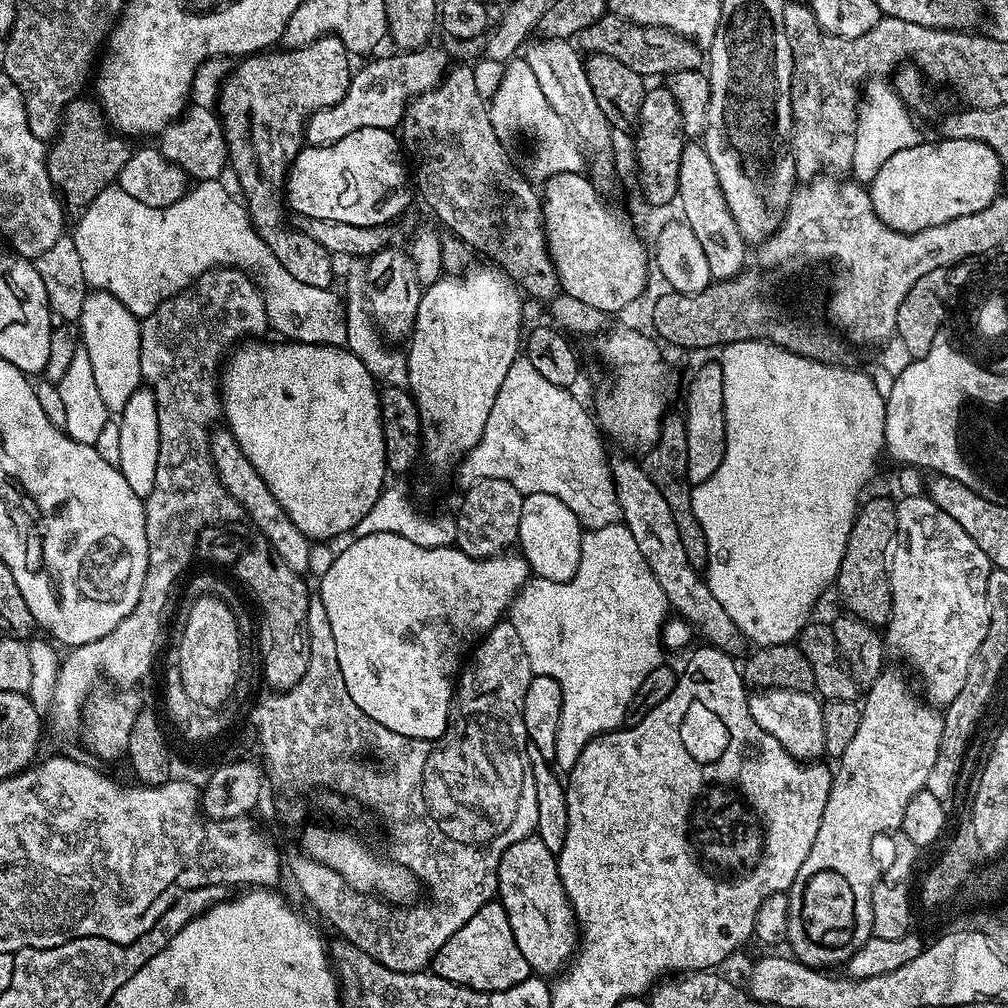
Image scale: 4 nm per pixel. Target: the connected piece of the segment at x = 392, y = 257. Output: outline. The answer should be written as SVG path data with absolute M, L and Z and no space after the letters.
M389 246L375 252L367 261L366 299L372 319L382 329L389 341L409 337L415 329L418 305L424 287L419 282L415 263L410 254L402 247Z

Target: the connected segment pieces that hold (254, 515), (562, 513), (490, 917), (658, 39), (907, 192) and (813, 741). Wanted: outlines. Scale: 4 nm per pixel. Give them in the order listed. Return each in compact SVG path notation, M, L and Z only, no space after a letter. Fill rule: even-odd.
M220 426L217 432L215 429L210 439L212 442L210 454L216 472L220 475L222 486L243 506L247 519L252 519L253 526L264 535L261 537L278 553L282 562L286 562L290 570L301 574L307 573L312 549L308 537L302 534L302 530L298 530L298 526L294 526L294 522L290 522L290 514L286 514L286 510L278 506L278 498L270 494L270 486L266 486L266 482L262 482L254 466L250 466L246 454L242 454L242 450L237 446L236 440L227 427Z
M532 494L524 497L519 519L518 546L531 573L548 581L569 581L581 561L581 538L584 529L574 512L555 496Z
M495 903L493 906L484 904L482 910L478 910L478 914L474 914L474 918L470 918L470 922L466 922L466 926L458 929L440 947L440 952L434 959L434 971L436 975L442 978L462 982L468 988L477 990L499 990L510 986L518 986L520 981L527 980L530 975L526 958L520 956L518 946L512 941L510 922L506 918L506 910L500 903Z
M605 14L598 22L594 22L594 26L586 26L586 30L579 34L578 44L585 53L606 54L618 58L623 65L630 66L645 78L690 72L699 69L706 60L701 45L687 36L680 36L668 28L647 28L611 14Z
M937 139L937 144L914 142L906 150L898 150L878 170L870 185L874 210L886 226L899 232L921 232L930 226L942 226L942 222L950 222L959 216L974 214L978 210L986 210L1001 195L1000 179L1006 176L1006 170L1000 164L998 154L990 150L982 142L973 140Z
M761 688L748 698L750 714L766 734L774 734L778 742L801 762L816 762L825 755L826 730L822 730L823 703L813 693L781 688Z

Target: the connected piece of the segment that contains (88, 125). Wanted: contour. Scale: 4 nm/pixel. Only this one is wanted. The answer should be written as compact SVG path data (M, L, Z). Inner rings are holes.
M84 99L71 100L64 107L60 130L47 149L52 187L60 197L63 207L73 214L79 214L88 208L90 202L94 202L94 198L102 194L104 188L113 187L130 155L129 141L123 135L110 131L108 118L99 103L95 99Z

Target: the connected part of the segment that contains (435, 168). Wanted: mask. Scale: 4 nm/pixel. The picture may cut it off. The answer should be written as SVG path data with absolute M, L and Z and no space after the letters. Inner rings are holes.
M460 64L457 68L449 67L436 88L410 100L398 127L398 136L414 169L415 191L416 188L420 191L420 196L428 203L429 210L437 216L435 219L445 229L448 227L452 231L449 233L468 245L469 249L476 251L477 248L480 252L487 252L493 259L491 261L507 273L509 279L525 293L528 291L536 300L555 301L561 295L562 287L558 270L548 257L541 193L537 189L535 192L530 181L523 180L514 172L511 158L504 153L505 141L500 133L494 130L486 96L480 93L471 66ZM500 212L512 216L512 224L496 224L500 220Z

